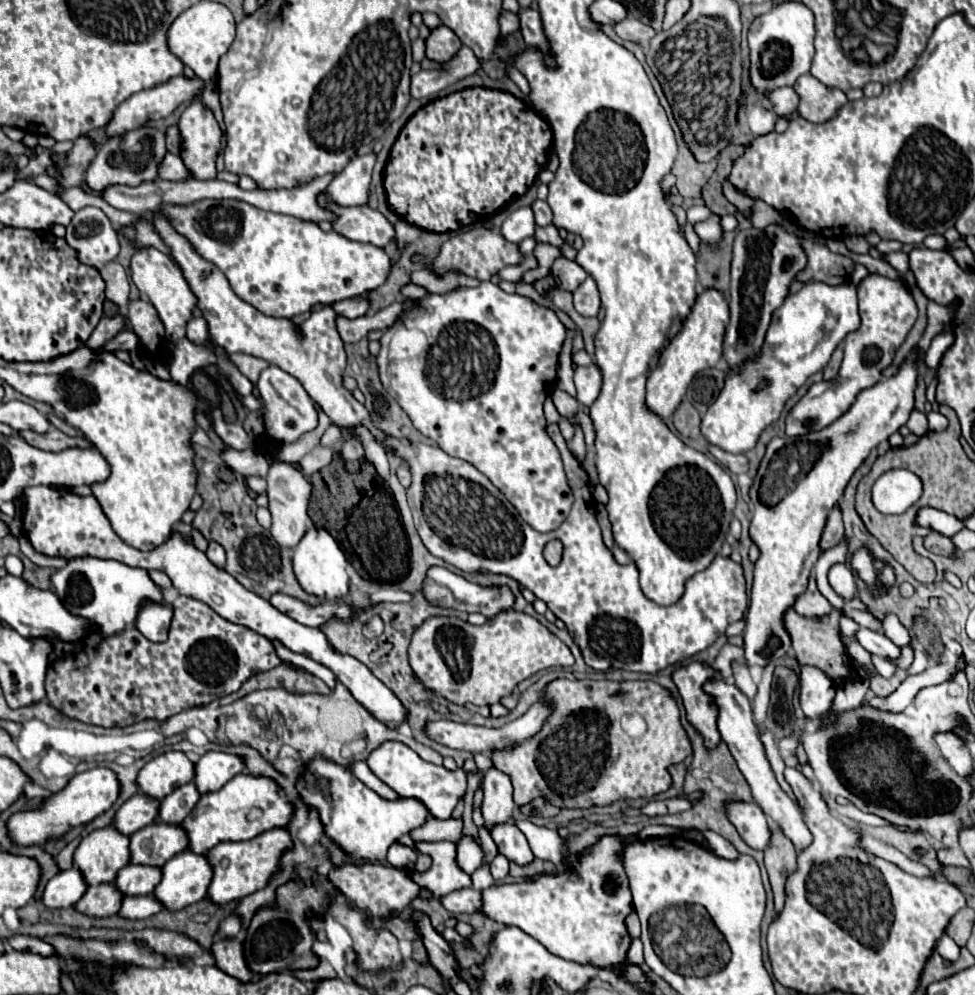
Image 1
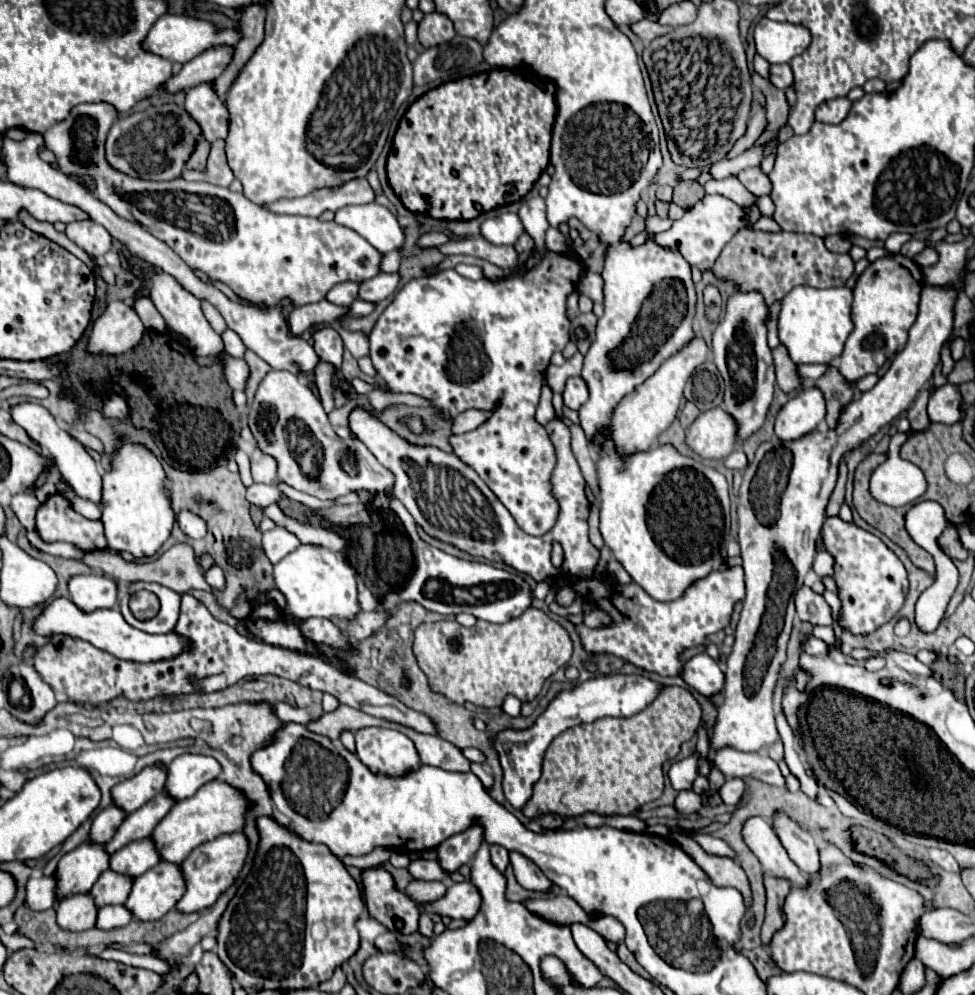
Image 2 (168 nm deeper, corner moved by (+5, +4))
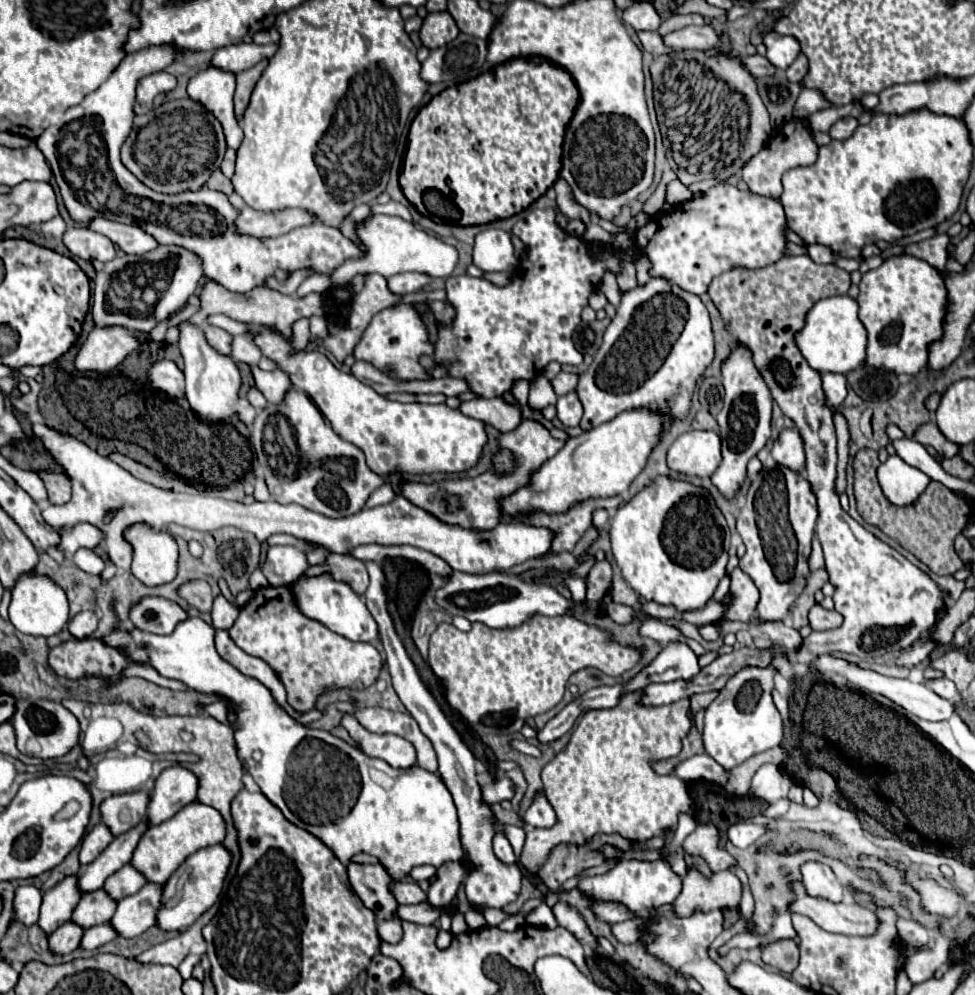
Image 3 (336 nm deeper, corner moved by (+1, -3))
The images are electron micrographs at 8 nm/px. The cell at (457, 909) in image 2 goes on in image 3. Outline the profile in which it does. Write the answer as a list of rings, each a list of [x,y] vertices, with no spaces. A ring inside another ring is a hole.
[[[429,903],[399,905],[397,907],[397,917],[401,921],[411,921],[411,923],[419,923],[419,925],[431,925],[431,923],[435,923],[441,913],[443,913],[441,909],[435,909]]]

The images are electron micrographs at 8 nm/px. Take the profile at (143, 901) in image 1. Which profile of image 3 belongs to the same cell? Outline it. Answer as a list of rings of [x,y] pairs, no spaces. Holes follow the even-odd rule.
[[[109,923],[97,925],[97,927],[91,927],[91,929],[87,929],[87,931],[83,933],[79,947],[85,949],[85,951],[93,951],[93,949],[97,949],[97,947],[101,947],[101,945],[113,941],[115,937],[117,937],[117,933],[113,931],[113,927],[111,927]]]

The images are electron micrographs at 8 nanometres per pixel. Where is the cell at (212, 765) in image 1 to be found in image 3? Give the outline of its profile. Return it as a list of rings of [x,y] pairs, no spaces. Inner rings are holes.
[[[183,767],[165,769],[153,787],[151,801],[147,807],[147,823],[151,827],[171,819],[185,805],[193,803],[197,797],[197,777]]]

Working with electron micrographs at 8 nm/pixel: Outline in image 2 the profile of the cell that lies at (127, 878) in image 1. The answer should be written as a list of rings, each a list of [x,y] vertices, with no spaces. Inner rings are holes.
[[[109,868],[91,888],[91,896],[95,898],[95,904],[99,908],[105,904],[125,904],[125,900],[129,898],[129,888],[133,888],[133,880]]]

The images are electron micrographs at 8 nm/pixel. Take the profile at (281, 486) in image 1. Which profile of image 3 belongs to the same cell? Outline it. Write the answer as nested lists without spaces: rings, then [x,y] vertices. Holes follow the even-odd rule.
[[[269,547],[263,563],[263,575],[275,587],[293,583],[309,567],[307,557],[297,547]]]

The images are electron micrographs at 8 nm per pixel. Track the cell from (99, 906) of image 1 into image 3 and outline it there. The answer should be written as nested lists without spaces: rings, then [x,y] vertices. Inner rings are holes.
[[[67,921],[55,933],[49,935],[49,951],[53,955],[67,955],[79,947],[81,937],[83,937],[83,929]]]

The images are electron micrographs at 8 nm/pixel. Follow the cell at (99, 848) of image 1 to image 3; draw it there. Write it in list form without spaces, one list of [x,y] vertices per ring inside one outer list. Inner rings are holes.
[[[65,877],[51,891],[45,891],[37,921],[41,931],[51,935],[61,923],[67,923],[79,899],[81,891],[77,889],[77,877]]]

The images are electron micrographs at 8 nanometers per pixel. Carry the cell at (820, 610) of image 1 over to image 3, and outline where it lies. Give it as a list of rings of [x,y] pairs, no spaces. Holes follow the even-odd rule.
[[[813,605],[809,611],[809,625],[813,631],[829,631],[843,623],[843,615],[839,611],[827,611],[819,605]]]

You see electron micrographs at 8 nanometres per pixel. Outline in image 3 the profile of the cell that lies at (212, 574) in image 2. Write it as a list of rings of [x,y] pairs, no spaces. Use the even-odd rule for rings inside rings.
[[[219,595],[213,603],[213,609],[211,609],[213,629],[229,631],[229,627],[233,627],[233,623],[235,623],[237,615],[239,615],[239,609],[235,605],[231,605],[223,595]]]

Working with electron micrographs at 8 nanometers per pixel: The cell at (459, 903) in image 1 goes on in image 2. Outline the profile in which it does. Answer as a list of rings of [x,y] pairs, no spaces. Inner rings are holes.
[[[413,880],[407,886],[407,894],[417,904],[425,904],[425,902],[439,900],[441,896],[445,896],[445,892],[447,892],[447,886],[443,882],[421,882],[421,880]]]

